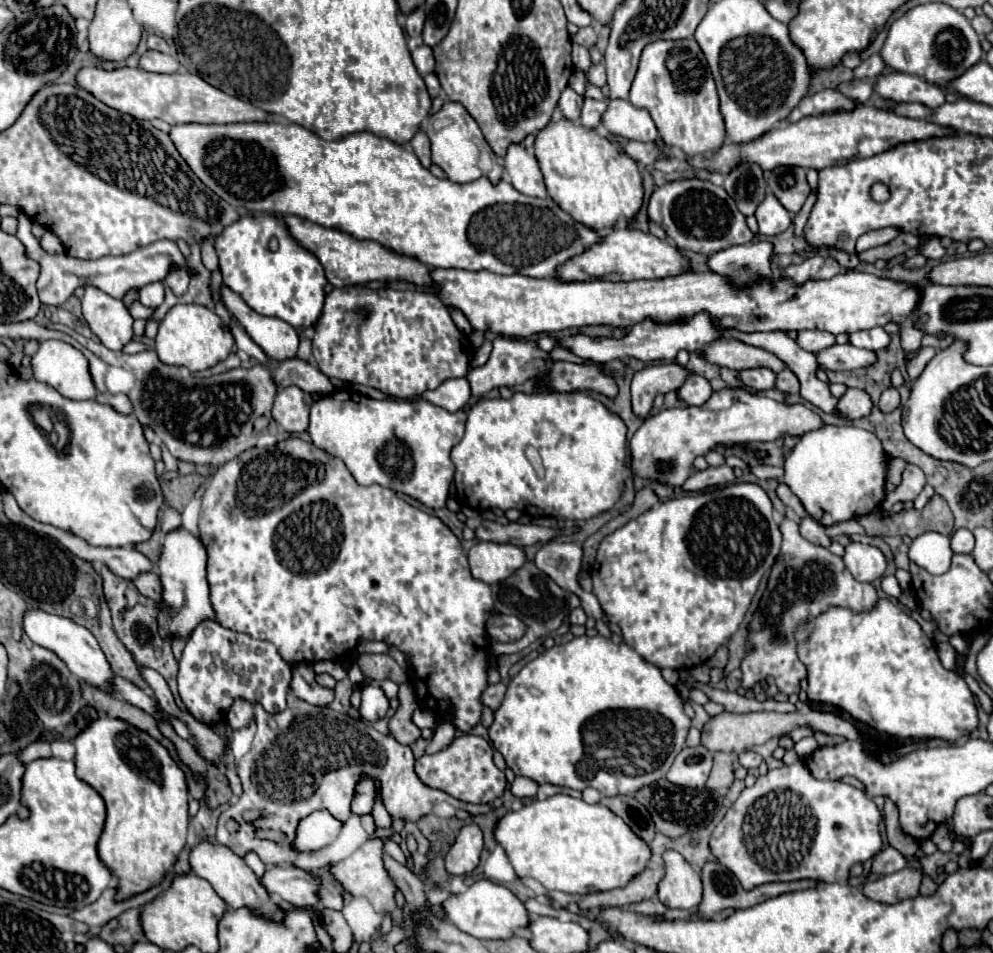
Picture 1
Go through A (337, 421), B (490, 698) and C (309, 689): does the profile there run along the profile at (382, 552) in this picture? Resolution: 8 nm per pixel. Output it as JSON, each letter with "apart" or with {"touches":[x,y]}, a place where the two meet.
{"A":{"touches":[351,473]},"B":{"touches":[481,695]},"C":{"touches":[302,662]}}

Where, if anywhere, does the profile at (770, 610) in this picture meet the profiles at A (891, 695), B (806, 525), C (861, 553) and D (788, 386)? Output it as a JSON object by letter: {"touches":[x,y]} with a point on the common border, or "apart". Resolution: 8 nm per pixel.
{"A":{"touches":[815,619]},"B":{"touches":[808,540]},"C":{"touches":[851,573]},"D":"apart"}

